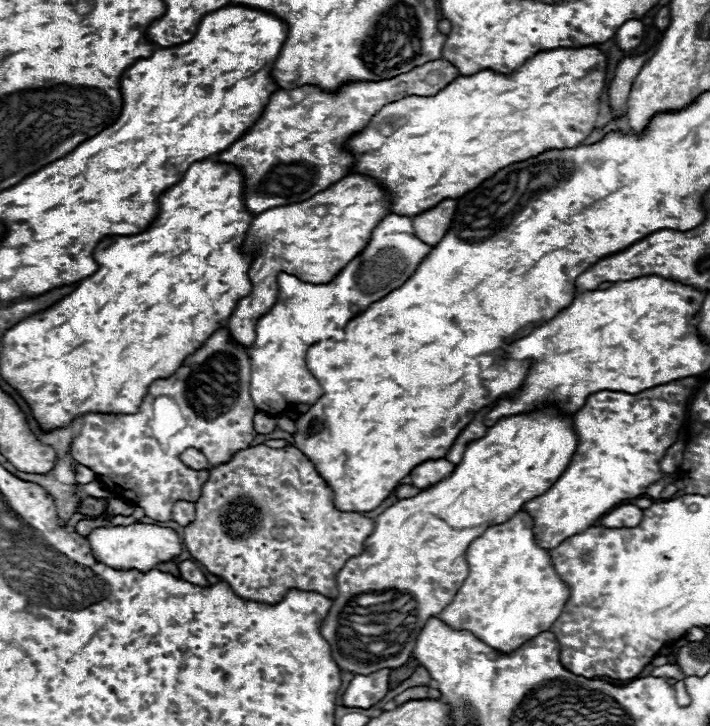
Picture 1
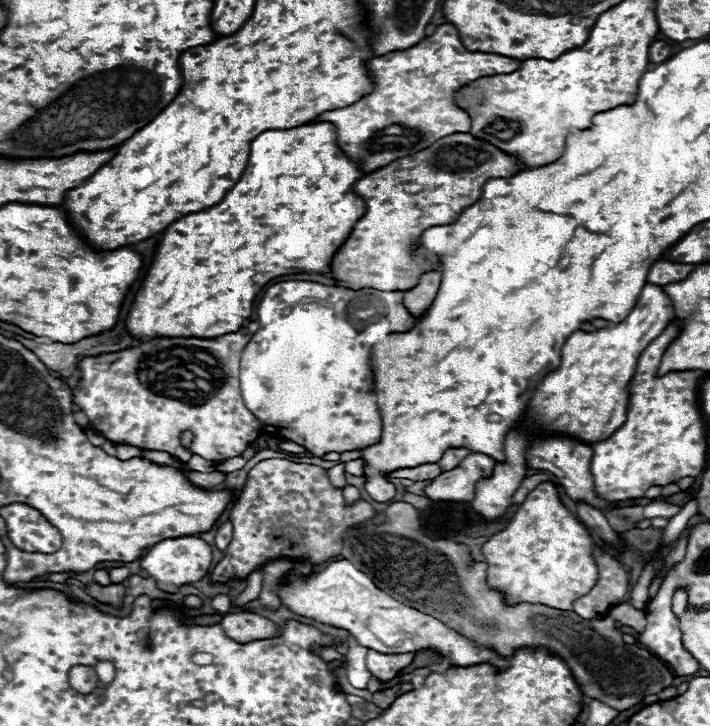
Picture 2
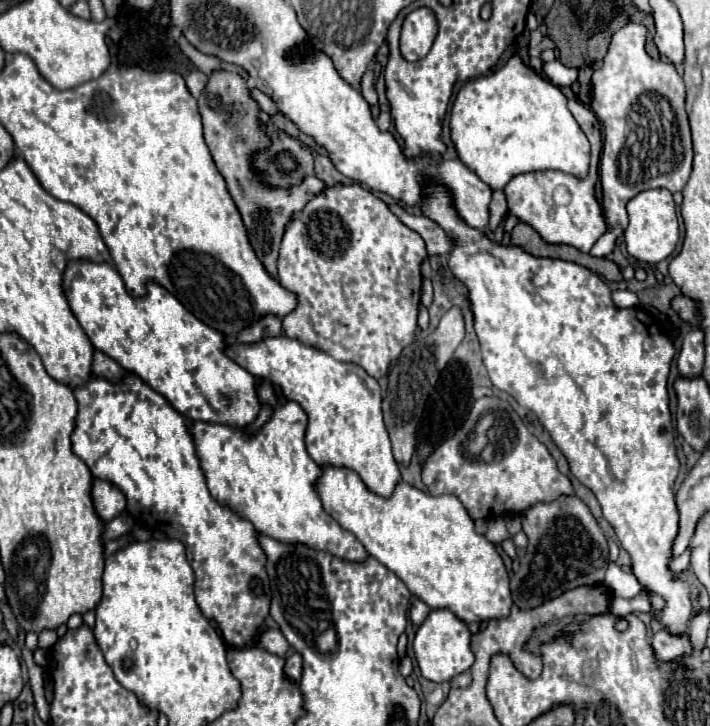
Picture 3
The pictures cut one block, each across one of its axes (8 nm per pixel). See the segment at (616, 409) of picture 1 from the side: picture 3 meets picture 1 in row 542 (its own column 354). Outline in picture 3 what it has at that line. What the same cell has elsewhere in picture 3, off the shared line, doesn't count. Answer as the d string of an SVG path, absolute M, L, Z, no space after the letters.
M262 380L256 392L260 404L272 408L272 418L256 434L228 424L192 422L190 426L210 494L218 502L228 504L240 516L248 518L258 532L270 538L280 542L302 542L318 550L328 550L338 558L362 562L368 556L364 546L354 538L354 534L342 530L340 524L324 512L314 490L320 468L308 456L304 446L308 424L306 412L298 402L282 402L268 380Z

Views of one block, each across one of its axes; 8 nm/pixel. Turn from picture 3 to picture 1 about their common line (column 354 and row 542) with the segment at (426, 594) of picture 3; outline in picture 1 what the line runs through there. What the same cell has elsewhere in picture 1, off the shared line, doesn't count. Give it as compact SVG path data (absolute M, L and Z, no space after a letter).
M520 508L510 520L506 520L504 524L490 526L480 538L476 538L470 544L466 552L470 570L468 578L462 582L454 600L438 614L448 626L456 630L470 630L490 648L496 648L506 654L520 648L524 642L538 636L540 632L550 630L550 626L558 620L566 600L570 598L570 586L556 574L548 550L536 544L532 528L534 528L532 516L524 508Z

